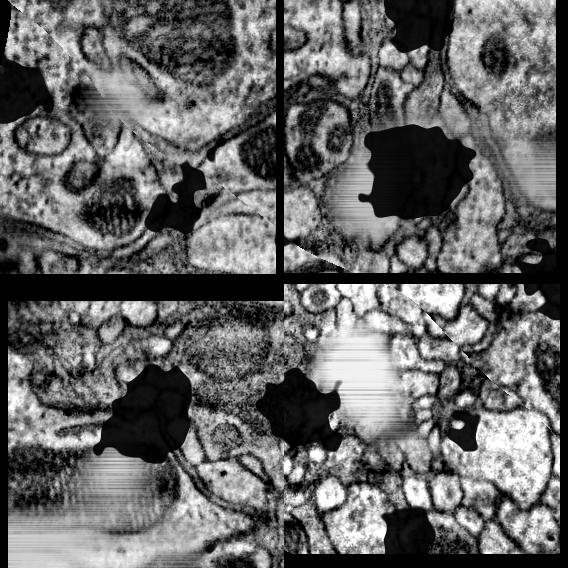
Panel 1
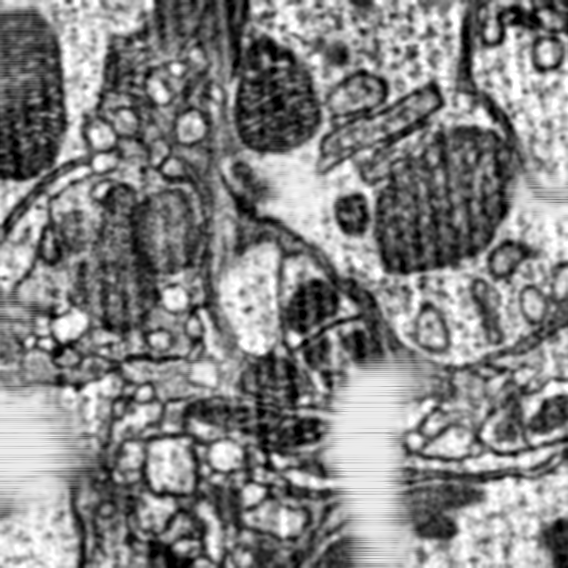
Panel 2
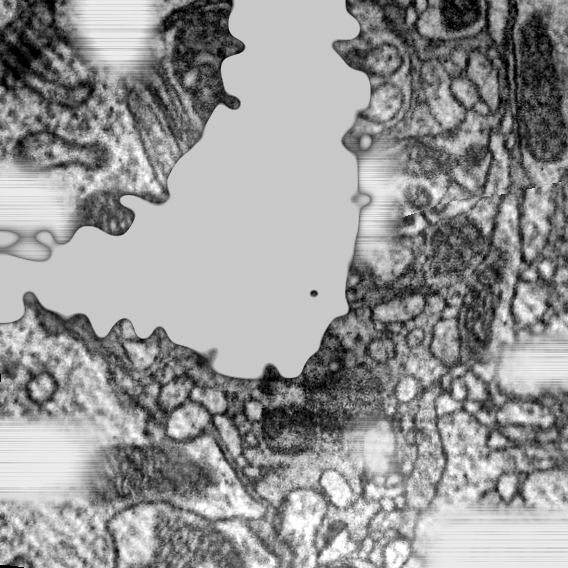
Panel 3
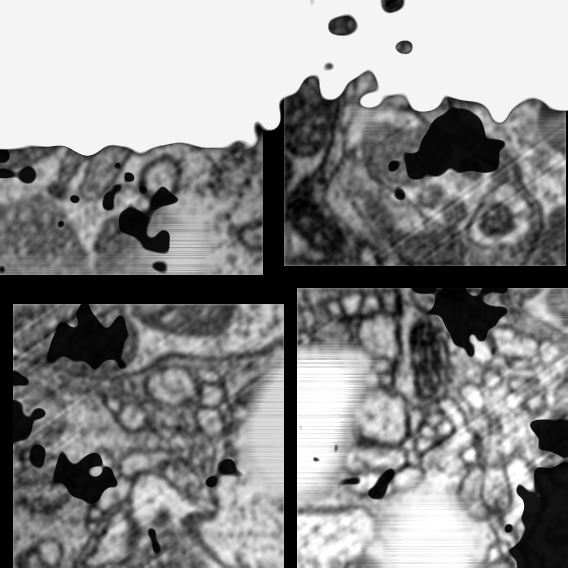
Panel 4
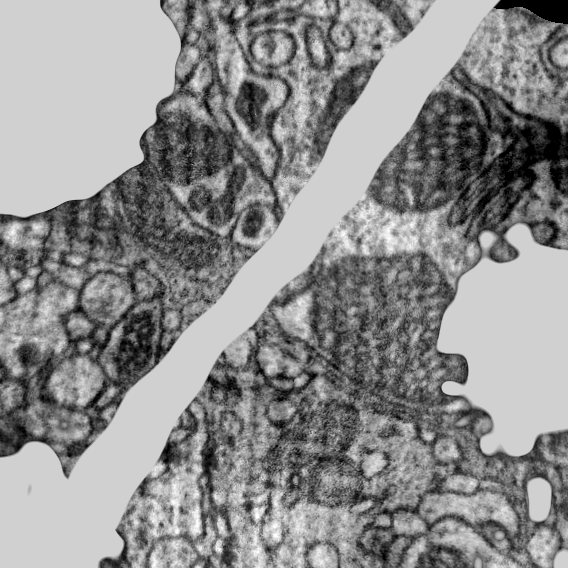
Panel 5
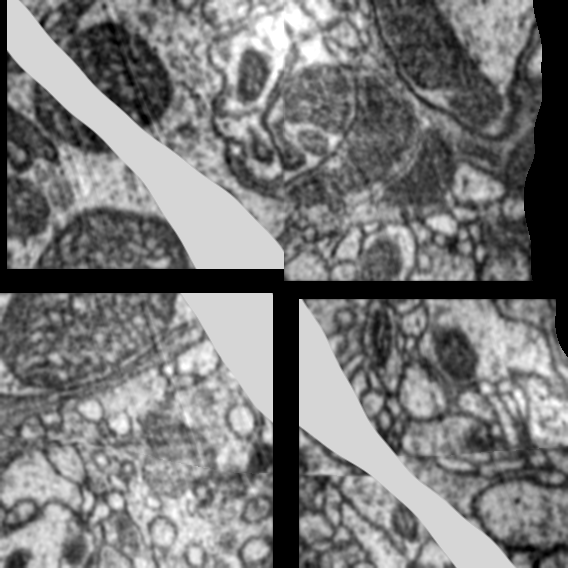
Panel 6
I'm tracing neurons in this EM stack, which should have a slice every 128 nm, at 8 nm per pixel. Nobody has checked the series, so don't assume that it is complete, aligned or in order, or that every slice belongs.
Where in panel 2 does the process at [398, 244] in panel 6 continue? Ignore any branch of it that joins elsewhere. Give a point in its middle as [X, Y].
[224, 456]

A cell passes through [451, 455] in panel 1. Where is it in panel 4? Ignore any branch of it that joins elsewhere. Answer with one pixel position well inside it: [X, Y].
[306, 551]

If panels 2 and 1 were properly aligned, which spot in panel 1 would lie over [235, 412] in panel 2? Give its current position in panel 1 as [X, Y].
[374, 238]

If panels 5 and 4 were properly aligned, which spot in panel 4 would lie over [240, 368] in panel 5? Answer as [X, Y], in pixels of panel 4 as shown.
[485, 360]

